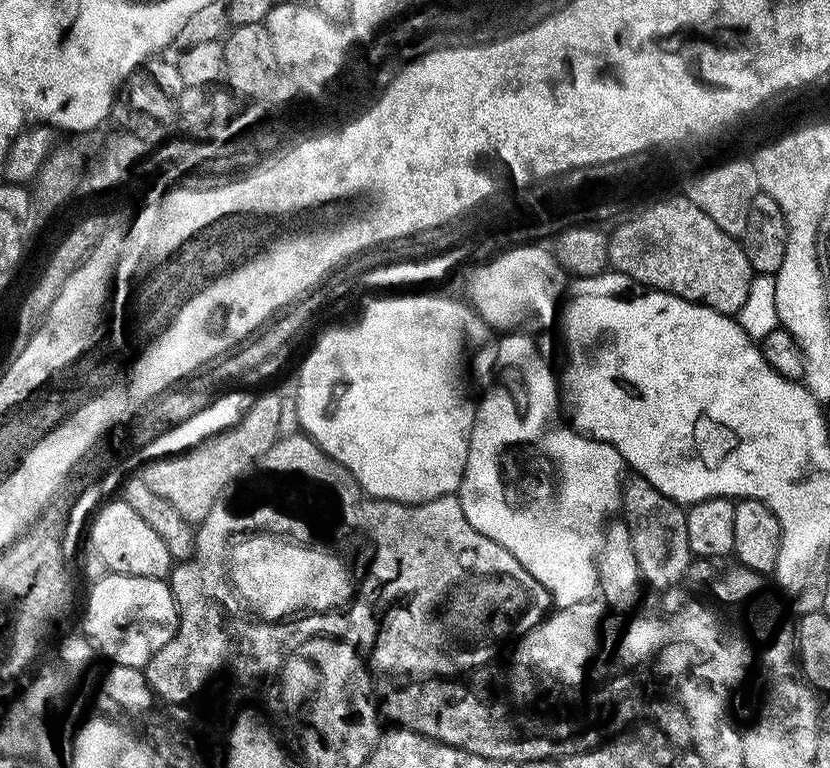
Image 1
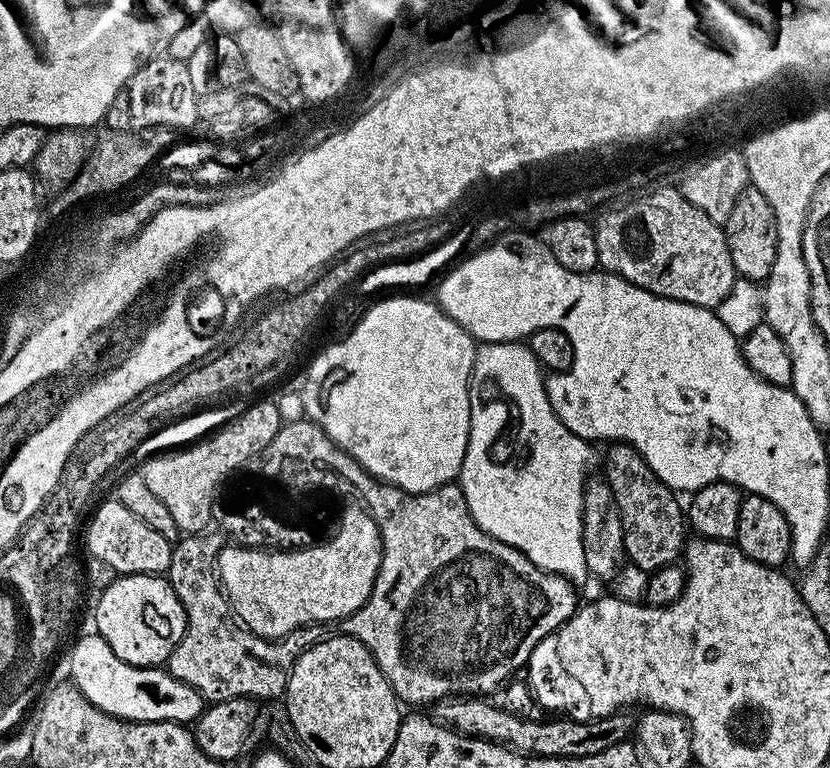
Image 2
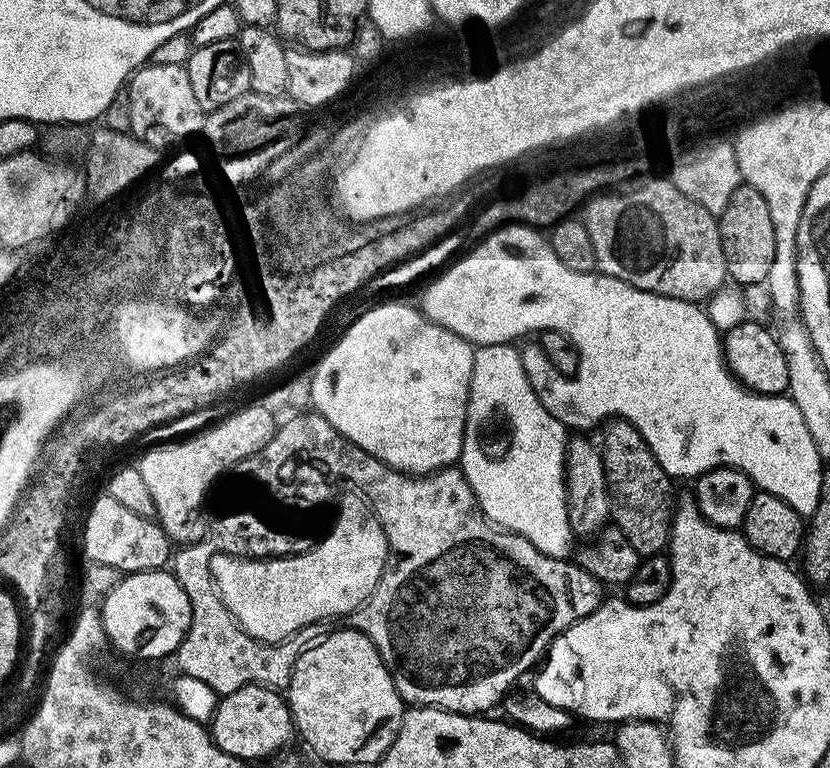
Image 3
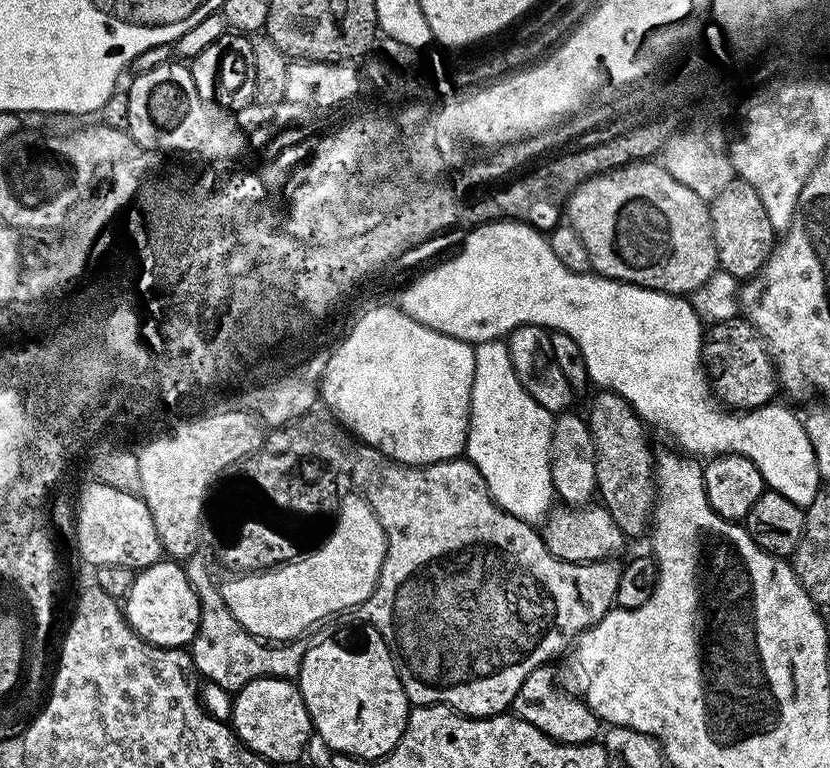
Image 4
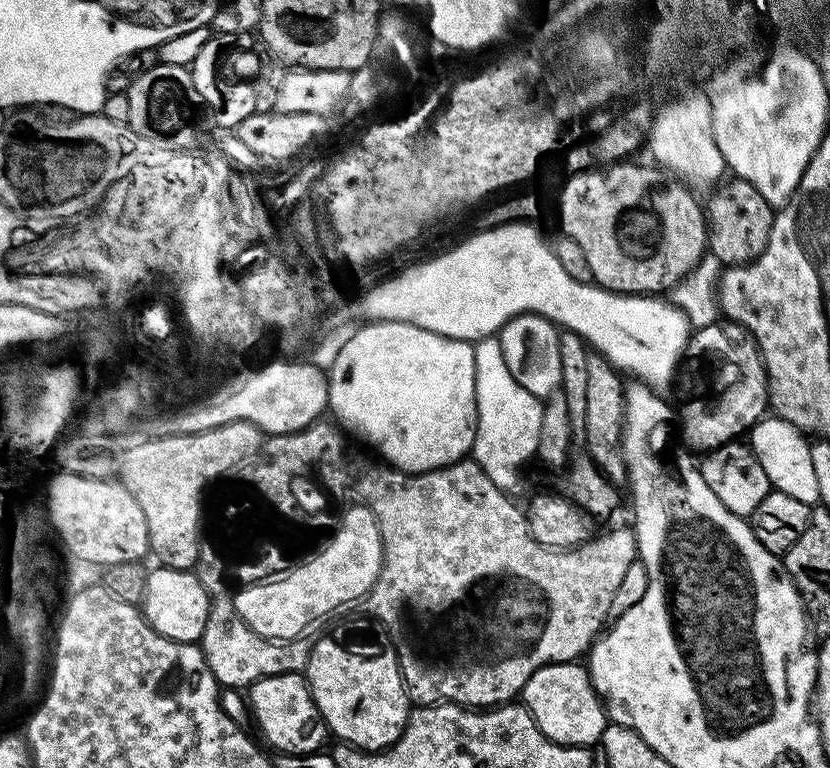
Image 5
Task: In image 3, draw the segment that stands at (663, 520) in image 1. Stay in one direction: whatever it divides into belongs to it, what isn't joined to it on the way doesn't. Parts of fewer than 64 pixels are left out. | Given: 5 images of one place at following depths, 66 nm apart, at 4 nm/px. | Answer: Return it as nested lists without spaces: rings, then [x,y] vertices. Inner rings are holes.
[[[613,419],[605,425],[604,430],[604,440],[600,442],[600,451],[610,494],[611,521],[642,558],[659,555],[667,547],[671,536],[671,517],[674,512],[672,478],[665,474],[664,467],[654,458],[653,451],[642,438],[641,432],[628,420]]]

